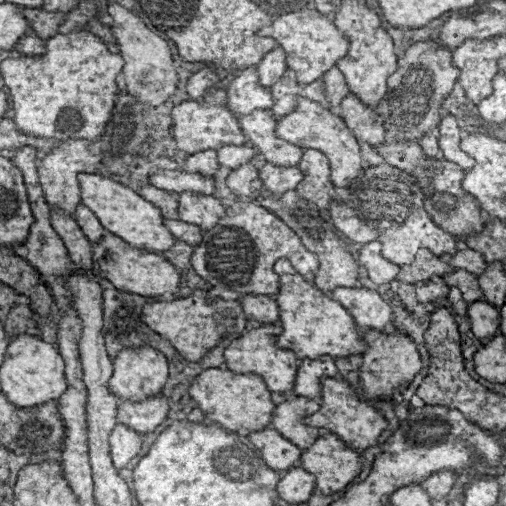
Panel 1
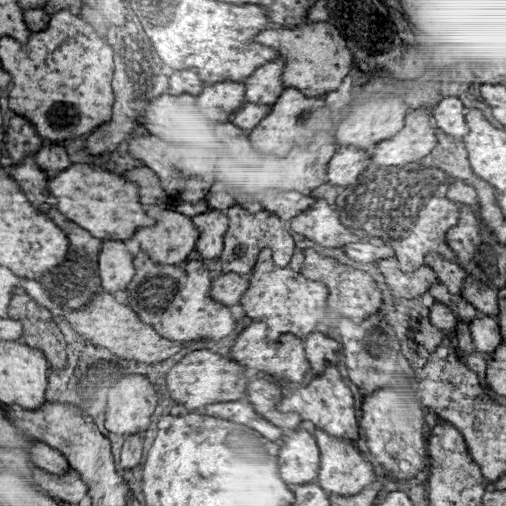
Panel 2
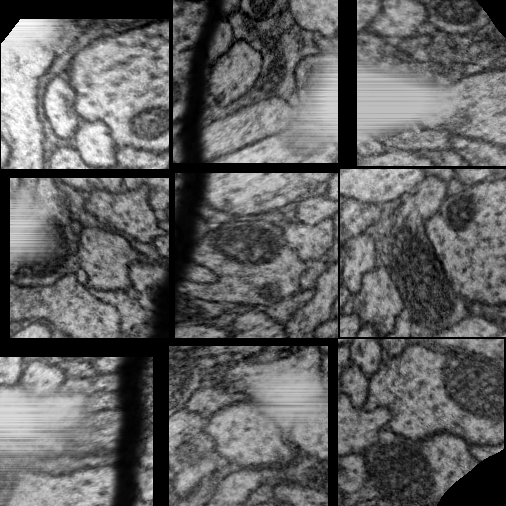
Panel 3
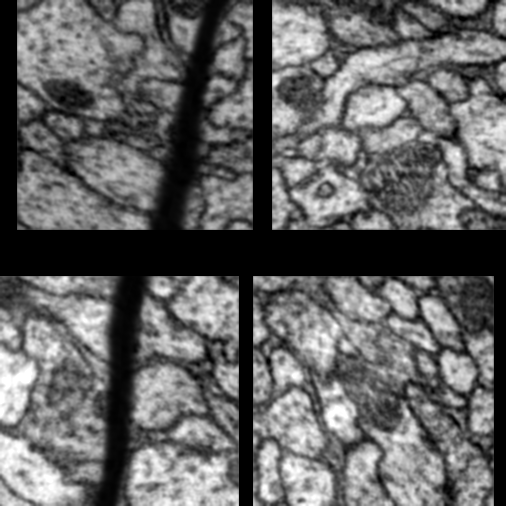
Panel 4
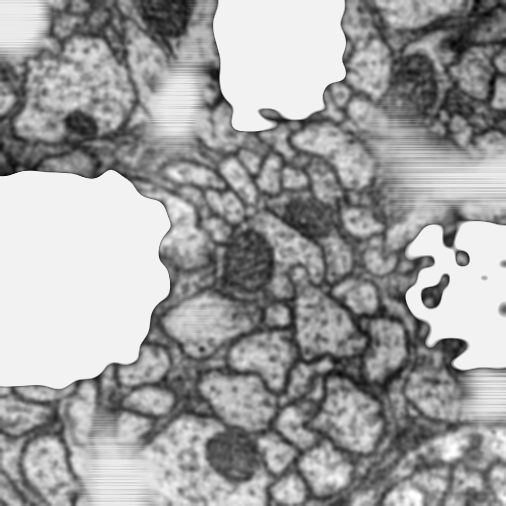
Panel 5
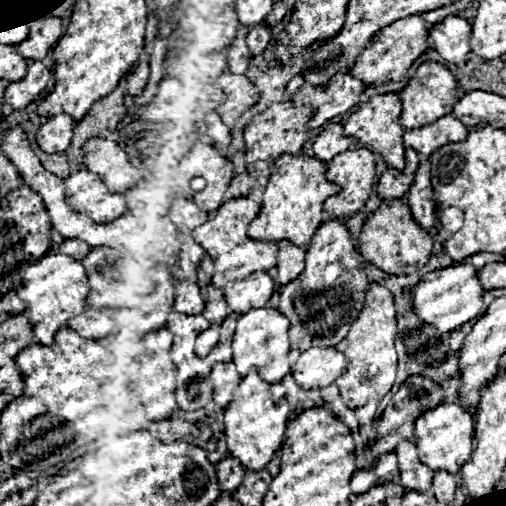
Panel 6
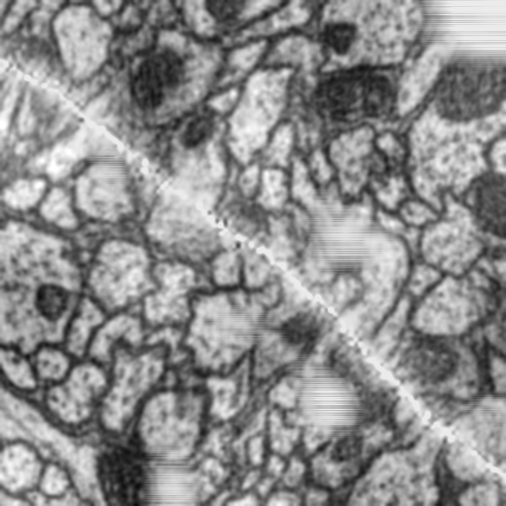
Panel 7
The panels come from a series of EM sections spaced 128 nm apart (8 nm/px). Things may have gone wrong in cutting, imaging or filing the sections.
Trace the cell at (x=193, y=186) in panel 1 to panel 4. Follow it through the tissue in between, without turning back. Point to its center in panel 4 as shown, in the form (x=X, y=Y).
(x=387, y=66)

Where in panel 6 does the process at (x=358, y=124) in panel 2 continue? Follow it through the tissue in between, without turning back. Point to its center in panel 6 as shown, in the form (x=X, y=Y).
(x=86, y=192)

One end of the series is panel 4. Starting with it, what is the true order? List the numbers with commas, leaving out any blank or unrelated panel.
4, 6, 2, 3, 7, 1, 5

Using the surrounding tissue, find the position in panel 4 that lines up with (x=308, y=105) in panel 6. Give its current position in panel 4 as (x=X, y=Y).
(x=329, y=362)

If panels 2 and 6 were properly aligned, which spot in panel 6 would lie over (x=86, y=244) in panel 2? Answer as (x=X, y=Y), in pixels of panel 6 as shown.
(x=298, y=407)

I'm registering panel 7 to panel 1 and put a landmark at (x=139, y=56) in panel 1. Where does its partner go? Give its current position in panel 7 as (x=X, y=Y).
(x=410, y=83)

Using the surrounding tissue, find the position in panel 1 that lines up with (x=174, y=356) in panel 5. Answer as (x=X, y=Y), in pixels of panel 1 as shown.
(x=170, y=353)

